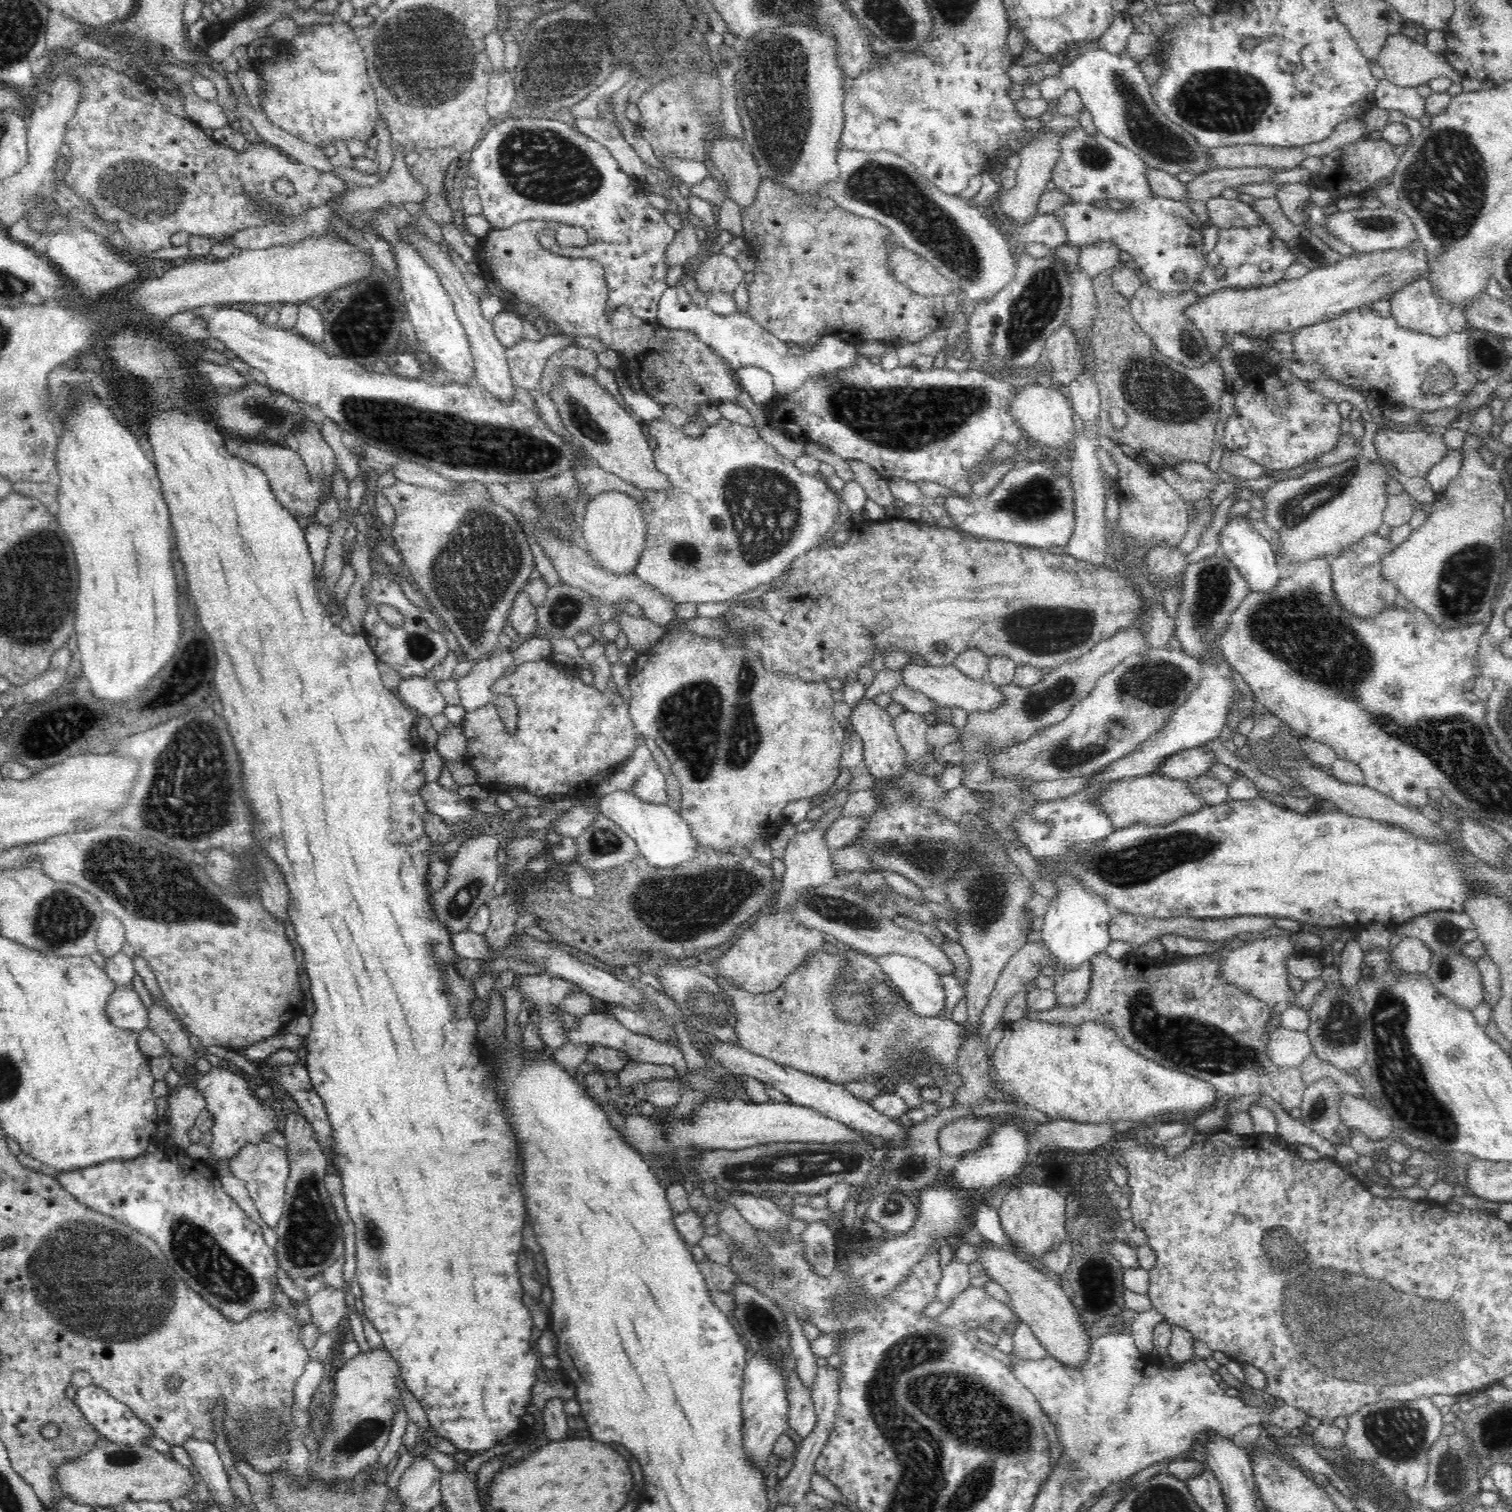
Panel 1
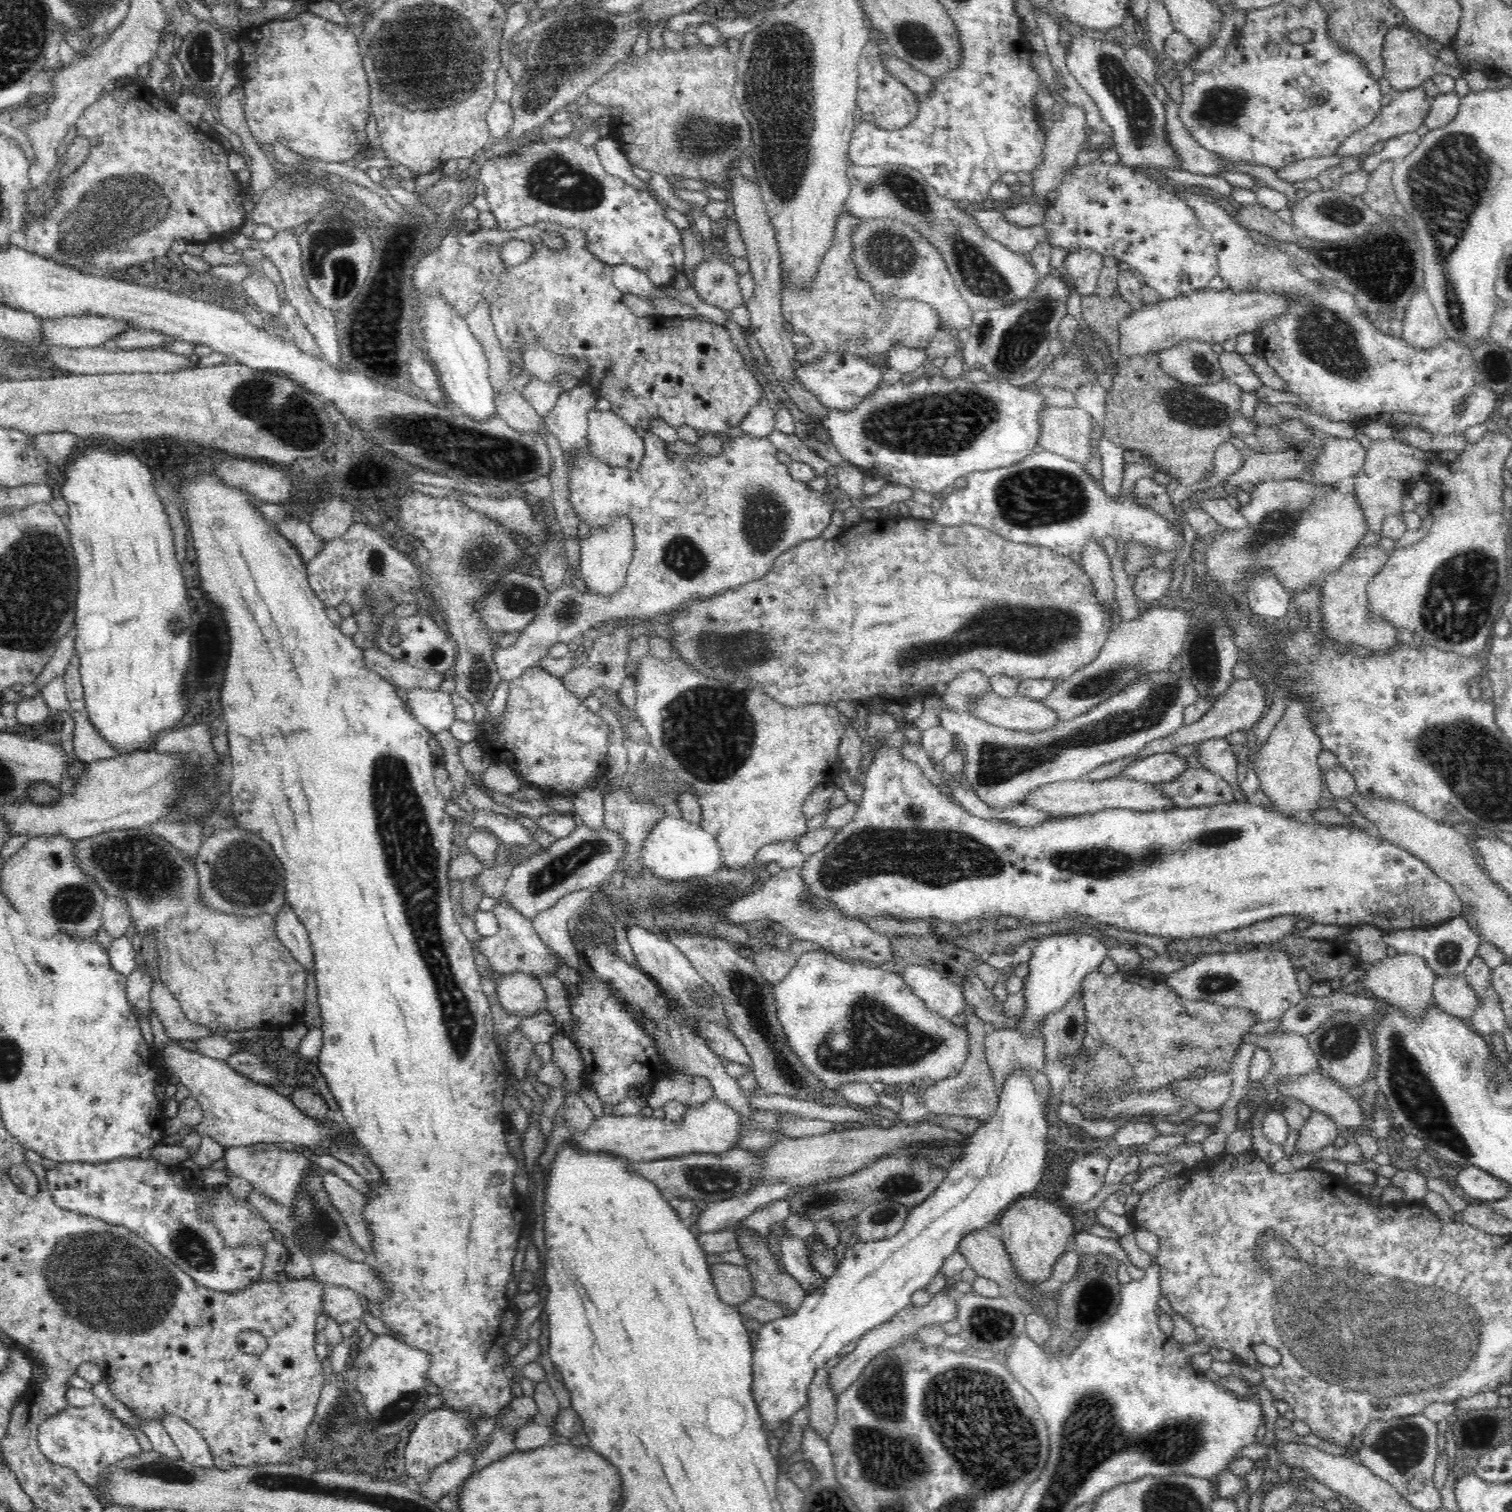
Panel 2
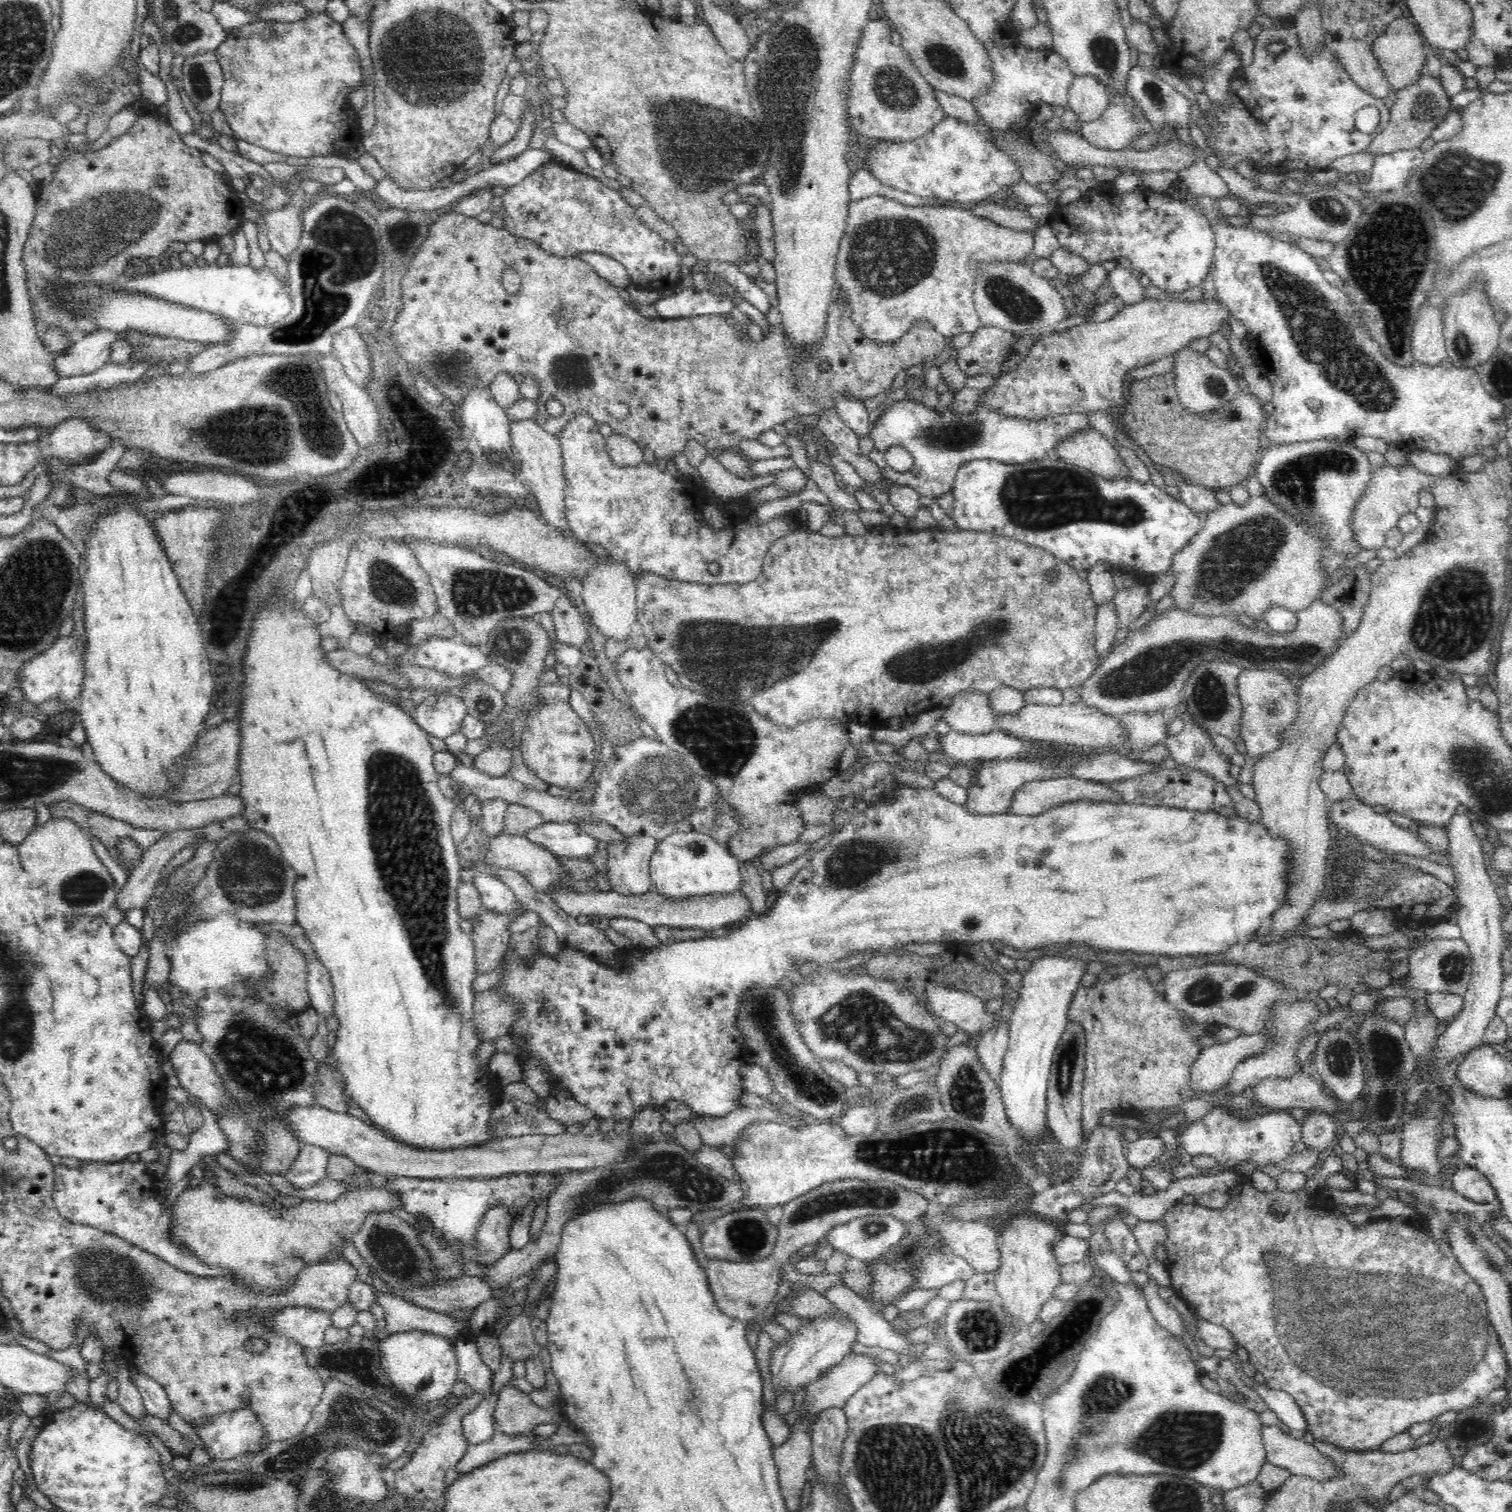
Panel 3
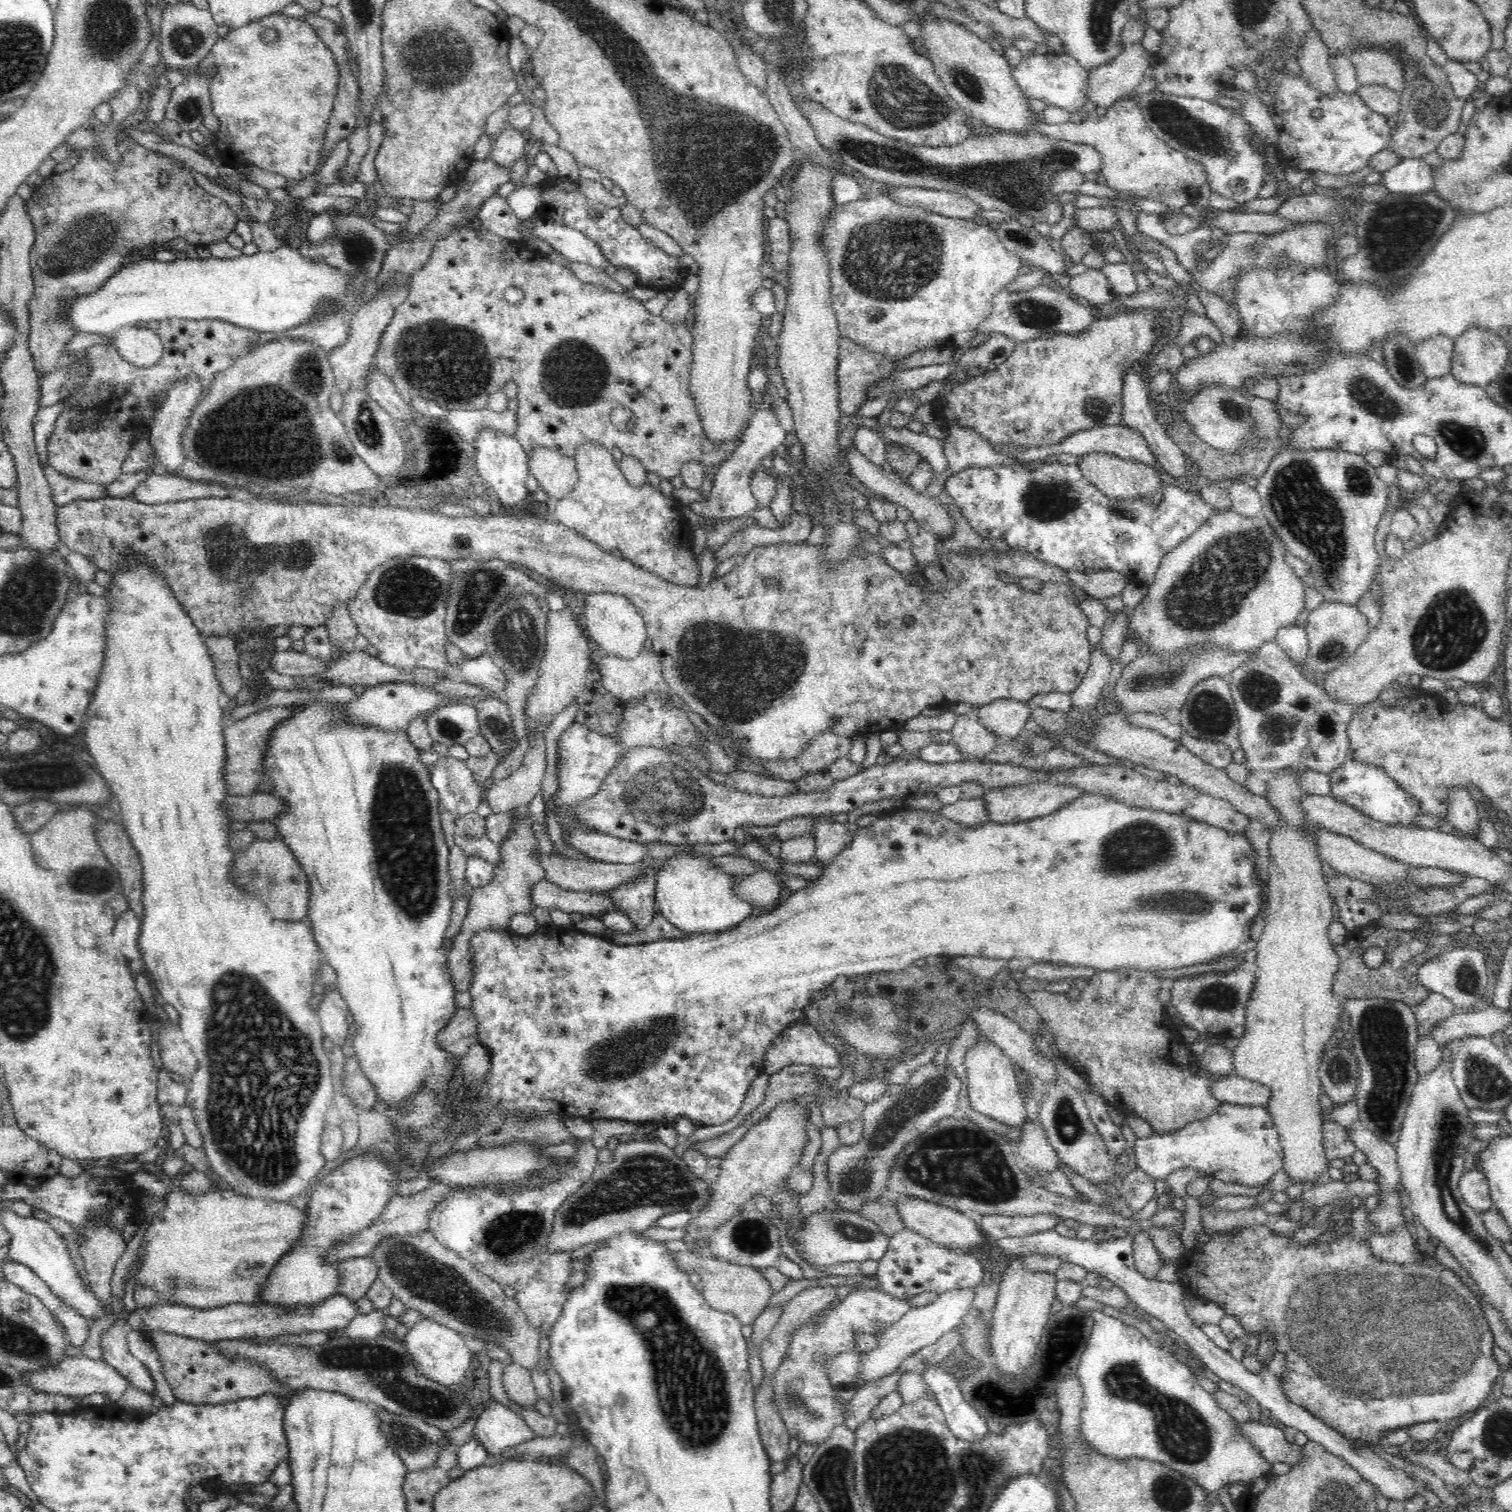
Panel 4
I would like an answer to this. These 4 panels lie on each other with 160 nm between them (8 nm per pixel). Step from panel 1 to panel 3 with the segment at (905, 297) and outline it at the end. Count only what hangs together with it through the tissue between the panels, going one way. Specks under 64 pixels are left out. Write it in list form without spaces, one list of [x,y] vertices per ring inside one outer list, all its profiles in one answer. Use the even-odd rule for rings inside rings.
[[[446,212],[440,218],[429,226],[427,237],[420,245],[414,260],[410,262],[408,272],[402,277],[402,302],[401,309],[396,317],[396,322],[392,327],[392,344],[397,350],[398,356],[403,358],[408,368],[413,368],[416,374],[421,374],[432,386],[435,386],[442,394],[443,398],[448,399],[456,407],[462,404],[462,398],[466,398],[466,394],[470,394],[470,390],[478,388],[478,386],[486,386],[492,384],[492,380],[500,374],[507,372],[512,376],[522,374],[522,376],[535,376],[540,380],[541,394],[535,400],[537,413],[535,421],[550,434],[558,437],[562,434],[564,426],[570,422],[570,418],[574,418],[574,414],[587,412],[598,426],[608,424],[613,432],[623,434],[631,438],[640,448],[650,448],[658,460],[666,460],[666,462],[674,461],[674,456],[684,451],[686,442],[695,440],[699,442],[707,451],[708,450],[727,450],[730,446],[740,444],[742,440],[758,439],[758,436],[764,430],[770,430],[778,424],[784,424],[786,420],[792,419],[797,415],[808,416],[814,415],[818,408],[821,410],[835,410],[836,396],[838,394],[849,394],[857,398],[857,400],[866,400],[878,396],[880,392],[884,392],[890,387],[894,378],[912,366],[918,364],[929,364],[935,356],[938,356],[949,341],[946,337],[940,335],[937,330],[926,320],[918,320],[914,322],[914,326],[910,326],[909,332],[897,342],[894,343],[878,343],[872,341],[862,333],[860,327],[853,321],[850,309],[845,303],[845,294],[843,290],[839,290],[839,286],[834,286],[832,303],[828,310],[828,318],[826,320],[826,337],[821,344],[812,348],[812,352],[797,352],[793,348],[794,343],[786,337],[783,326],[778,325],[770,328],[769,334],[763,341],[755,343],[748,340],[743,332],[729,318],[711,314],[706,316],[680,317],[677,319],[664,317],[644,317],[636,311],[636,308],[626,304],[624,299],[620,297],[617,287],[610,284],[606,279],[602,278],[589,264],[586,264],[578,256],[561,257],[544,251],[537,242],[528,238],[519,237],[508,232],[506,228],[498,228],[492,224],[480,222],[476,217],[464,216],[458,212]],[[506,268],[513,268],[521,275],[521,290],[518,294],[508,294],[502,284],[502,274]],[[794,374],[802,374],[802,394],[798,394],[798,386],[794,386]],[[613,399],[629,404],[629,415],[627,419],[618,421],[610,413],[608,413],[608,403]],[[548,400],[559,400],[565,407],[565,411],[561,417],[552,417],[546,409]]]

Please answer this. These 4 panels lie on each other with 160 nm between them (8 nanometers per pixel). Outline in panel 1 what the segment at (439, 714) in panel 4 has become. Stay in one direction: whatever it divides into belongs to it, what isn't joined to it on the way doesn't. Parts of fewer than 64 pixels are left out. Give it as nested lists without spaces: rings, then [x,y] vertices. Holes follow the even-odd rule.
[[[426,677],[402,679],[398,685],[399,698],[404,700],[419,716],[432,720],[434,716],[444,713],[447,700],[438,687]]]

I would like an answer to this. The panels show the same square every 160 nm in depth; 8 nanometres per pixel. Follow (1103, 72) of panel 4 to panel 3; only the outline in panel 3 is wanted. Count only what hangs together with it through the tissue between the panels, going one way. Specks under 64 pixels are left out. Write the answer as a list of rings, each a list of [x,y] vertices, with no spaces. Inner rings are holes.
[[[1120,9],[1120,17],[1122,17],[1122,23],[1126,27],[1126,38],[1129,42],[1129,47],[1134,53],[1132,67],[1136,64],[1136,54],[1160,54],[1158,44],[1152,37],[1151,27],[1146,22],[1140,22],[1138,19],[1132,18],[1128,9]],[[1093,76],[1076,77],[1068,106],[1078,116],[1078,123],[1093,122],[1105,114],[1112,96],[1111,90]]]

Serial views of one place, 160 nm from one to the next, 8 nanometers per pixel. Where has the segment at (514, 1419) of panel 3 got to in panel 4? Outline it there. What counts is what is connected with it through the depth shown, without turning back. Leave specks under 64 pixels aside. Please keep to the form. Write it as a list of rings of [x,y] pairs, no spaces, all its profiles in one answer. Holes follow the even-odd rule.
[[[512,1363],[503,1367],[499,1375],[500,1391],[523,1409],[534,1409],[539,1399],[532,1380],[532,1372],[526,1367]]]

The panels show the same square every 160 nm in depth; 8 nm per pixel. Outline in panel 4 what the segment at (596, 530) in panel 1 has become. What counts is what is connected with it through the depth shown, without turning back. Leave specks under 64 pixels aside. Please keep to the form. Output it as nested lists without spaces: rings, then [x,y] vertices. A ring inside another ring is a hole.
[[[614,593],[590,594],[586,596],[585,606],[586,633],[596,641],[601,654],[636,658],[644,650],[644,641],[647,638],[646,623],[642,613],[626,597]]]

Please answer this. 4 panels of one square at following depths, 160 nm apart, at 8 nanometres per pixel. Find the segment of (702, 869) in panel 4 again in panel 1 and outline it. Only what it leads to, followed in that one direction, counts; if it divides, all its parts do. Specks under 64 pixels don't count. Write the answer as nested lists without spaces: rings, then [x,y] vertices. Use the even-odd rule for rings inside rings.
[[[616,790],[599,799],[599,812],[621,826],[631,836],[640,854],[656,867],[672,867],[696,858],[696,848],[700,844],[690,831],[690,825],[668,804],[648,804],[629,790]]]

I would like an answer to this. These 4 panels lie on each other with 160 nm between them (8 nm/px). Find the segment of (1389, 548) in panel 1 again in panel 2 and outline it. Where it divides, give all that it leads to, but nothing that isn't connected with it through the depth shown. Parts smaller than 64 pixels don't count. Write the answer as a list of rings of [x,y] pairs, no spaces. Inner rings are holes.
[[[1378,545],[1363,547],[1358,546],[1352,556],[1340,566],[1337,572],[1322,580],[1322,630],[1323,636],[1327,636],[1333,642],[1339,644],[1357,644],[1375,650],[1380,654],[1388,654],[1396,646],[1396,630],[1382,617],[1376,617],[1370,613],[1368,603],[1368,584],[1372,578],[1388,563],[1391,552],[1382,550]]]

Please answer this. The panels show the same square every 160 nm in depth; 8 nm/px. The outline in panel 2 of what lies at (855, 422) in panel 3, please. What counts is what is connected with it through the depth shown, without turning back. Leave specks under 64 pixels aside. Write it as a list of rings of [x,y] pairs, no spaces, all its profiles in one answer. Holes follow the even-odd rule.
[[[841,350],[822,354],[820,360],[816,360],[816,362],[808,362],[808,364],[796,362],[796,366],[794,366],[796,379],[817,399],[820,399],[825,407],[833,408],[837,412],[854,410],[860,402],[864,402],[866,396],[877,388],[884,372],[886,370],[879,370],[864,359],[858,358],[855,354]]]

